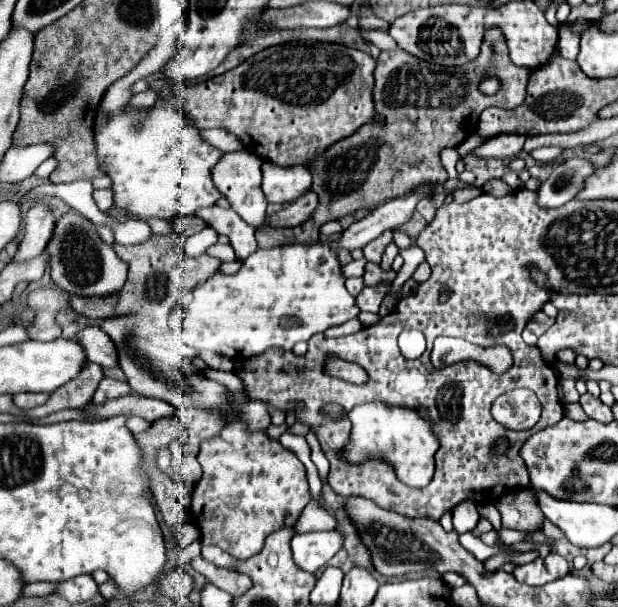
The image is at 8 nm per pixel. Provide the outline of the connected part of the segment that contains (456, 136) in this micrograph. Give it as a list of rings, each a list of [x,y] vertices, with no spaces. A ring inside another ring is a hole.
[[[487,28],[483,44],[481,44],[481,54],[473,62],[463,64],[463,66],[429,64],[429,62],[423,62],[423,60],[403,52],[401,48],[391,50],[391,52],[381,52],[381,56],[377,60],[377,70],[375,70],[373,100],[375,100],[375,108],[379,112],[379,118],[385,120],[385,124],[359,128],[353,136],[331,144],[325,152],[317,154],[309,164],[305,164],[305,168],[313,176],[311,190],[319,198],[319,206],[315,210],[313,218],[303,222],[301,226],[295,226],[295,228],[257,230],[257,236],[259,236],[257,244],[261,248],[273,248],[273,246],[295,244],[295,242],[311,244],[311,226],[323,226],[329,220],[345,218],[349,214],[359,212],[361,208],[363,208],[363,212],[371,212],[379,204],[407,194],[415,184],[421,184],[421,182],[443,184],[449,176],[441,164],[441,156],[439,156],[441,150],[455,148],[467,136],[471,136],[477,128],[477,118],[485,108],[489,108],[489,106],[517,108],[519,104],[523,104],[529,72],[531,72],[529,68],[521,68],[511,62],[507,42],[503,38],[501,28]],[[483,76],[497,78],[501,82],[501,88],[495,96],[485,96],[479,92],[479,82],[483,80]]]

